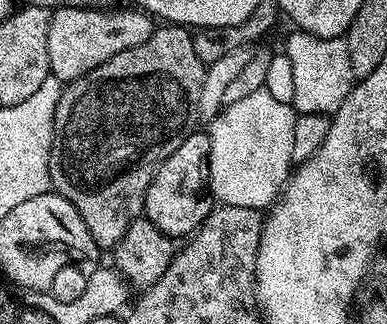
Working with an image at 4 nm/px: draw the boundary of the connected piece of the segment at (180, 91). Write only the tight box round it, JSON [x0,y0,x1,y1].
[50,23,207,250]

